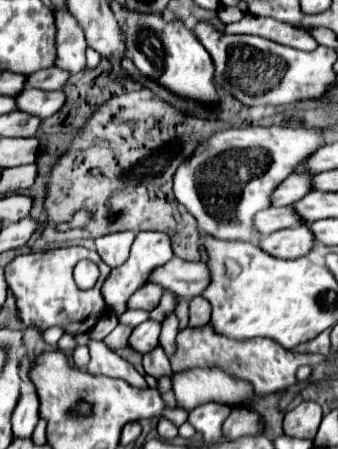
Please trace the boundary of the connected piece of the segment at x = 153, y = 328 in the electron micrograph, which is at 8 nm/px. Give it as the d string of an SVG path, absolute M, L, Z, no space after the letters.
M146 320L142 322L140 326L134 328L132 336L130 336L130 346L136 350L136 352L150 352L154 350L156 346L160 346L160 328L162 324L160 322L152 322L152 320Z

